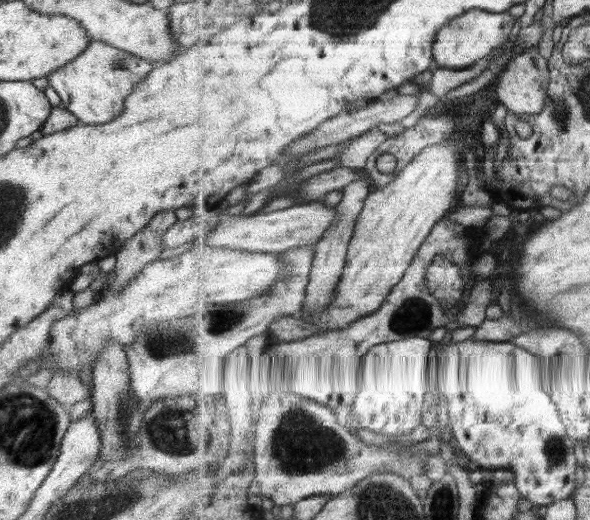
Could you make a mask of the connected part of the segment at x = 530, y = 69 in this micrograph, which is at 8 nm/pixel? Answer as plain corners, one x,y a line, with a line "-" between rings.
530,47
526,53
522,53
510,61
508,68
497,80
496,91
499,100
506,103
511,110
515,110
517,113
538,114
544,112
548,104
552,79
548,57
544,56
539,47

